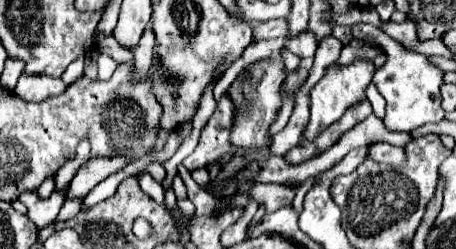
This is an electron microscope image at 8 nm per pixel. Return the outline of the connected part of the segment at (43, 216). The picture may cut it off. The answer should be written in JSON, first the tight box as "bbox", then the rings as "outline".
{"bbox":[19,192,65,230],"outline":[[[25,192],[19,196],[19,200],[27,206],[29,220],[41,230],[45,226],[51,226],[59,214],[59,208],[65,202],[65,192],[53,192],[47,200],[39,200],[37,194]]]}

